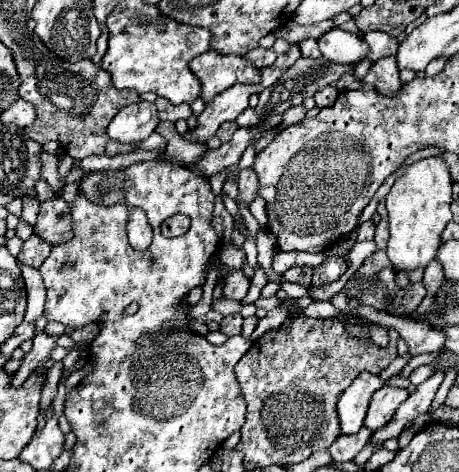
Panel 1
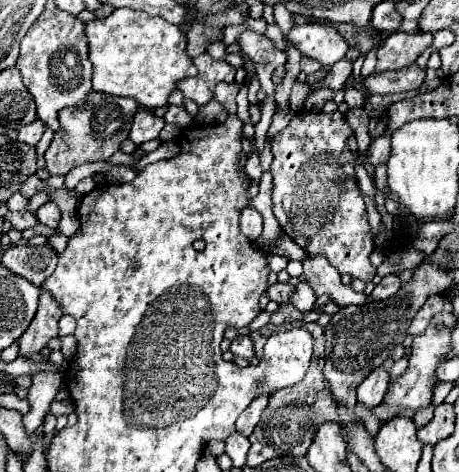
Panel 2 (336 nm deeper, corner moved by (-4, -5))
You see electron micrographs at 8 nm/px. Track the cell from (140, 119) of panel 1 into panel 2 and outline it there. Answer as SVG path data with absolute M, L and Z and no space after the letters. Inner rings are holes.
M138 111L132 119L132 129L130 129L130 139L136 143L136 145L142 145L146 141L152 141L152 139L158 139L160 135L160 129L164 127L164 119L162 117L156 117L152 115L150 111Z

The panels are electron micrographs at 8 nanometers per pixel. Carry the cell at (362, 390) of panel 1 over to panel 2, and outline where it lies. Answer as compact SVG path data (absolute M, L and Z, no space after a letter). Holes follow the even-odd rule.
M382 367L374 369L362 381L362 385L358 387L358 401L360 401L360 405L366 407L366 409L374 409L376 405L380 405L380 401L384 399L386 391L388 391L388 381L390 381L390 375Z

